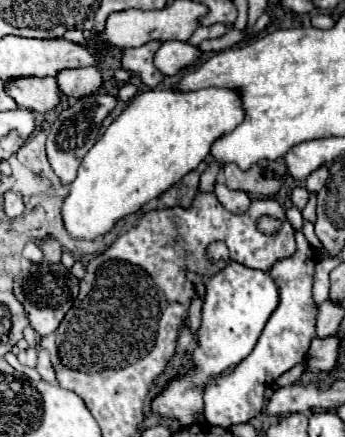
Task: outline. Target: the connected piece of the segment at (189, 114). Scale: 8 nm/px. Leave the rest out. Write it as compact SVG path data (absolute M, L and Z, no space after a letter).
M199 89L197 93L169 93L163 91L145 91L139 93L129 107L107 127L103 137L89 149L85 159L81 161L79 173L69 187L69 195L63 201L61 215L67 233L73 239L95 239L109 233L115 223L127 215L139 213L145 203L165 193L173 187L181 177L189 171L197 169L197 165L209 153L209 145L213 137L221 137L221 133L229 133L241 123L241 101L237 101L237 93L229 93L229 89Z

